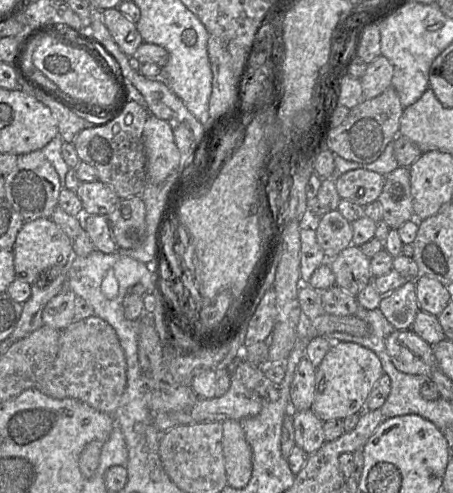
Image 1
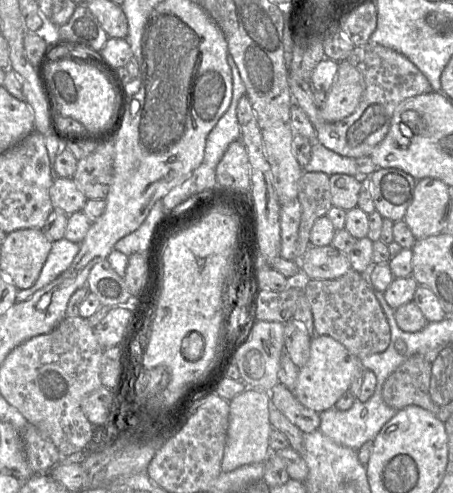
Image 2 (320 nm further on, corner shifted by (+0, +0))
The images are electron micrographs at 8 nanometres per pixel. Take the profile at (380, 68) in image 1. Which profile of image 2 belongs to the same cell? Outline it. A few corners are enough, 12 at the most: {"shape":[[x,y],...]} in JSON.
{"shape":[[348,60],[338,62],[320,117],[330,123],[357,108],[364,79]]}

